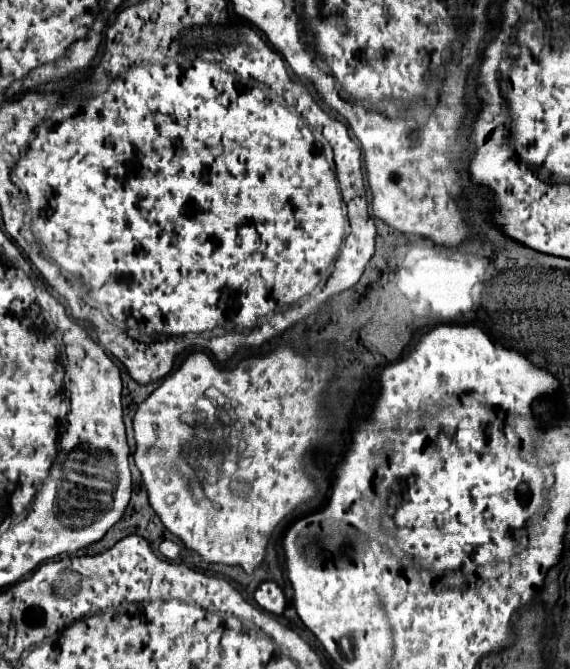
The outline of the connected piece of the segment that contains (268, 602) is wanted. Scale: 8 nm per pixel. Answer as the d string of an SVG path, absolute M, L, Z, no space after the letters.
M265 581L255 589L255 601L259 607L263 607L265 611L275 613L275 615L281 615L283 607L285 607L283 591L273 581Z

